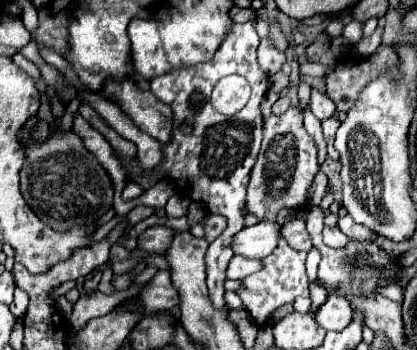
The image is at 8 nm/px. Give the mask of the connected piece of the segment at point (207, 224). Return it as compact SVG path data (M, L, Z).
M207 214L205 216L203 230L205 230L205 240L207 242L213 242L225 228L227 228L227 218L221 218L217 214Z

